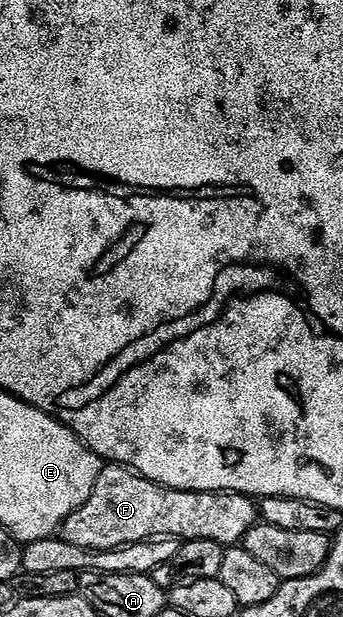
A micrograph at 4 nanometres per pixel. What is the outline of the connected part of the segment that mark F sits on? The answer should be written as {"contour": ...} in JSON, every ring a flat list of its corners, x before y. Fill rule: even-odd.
{"contour":[[109,463,101,467,98,482,87,502,74,510,70,518,66,518,62,538,70,542,70,546,84,548,87,552,109,552,153,538,175,538,181,542,209,540,225,546,236,546,243,541,246,530,250,530,257,523,258,504,251,496,243,496,241,492,183,492,177,488,163,488,122,464]]}

